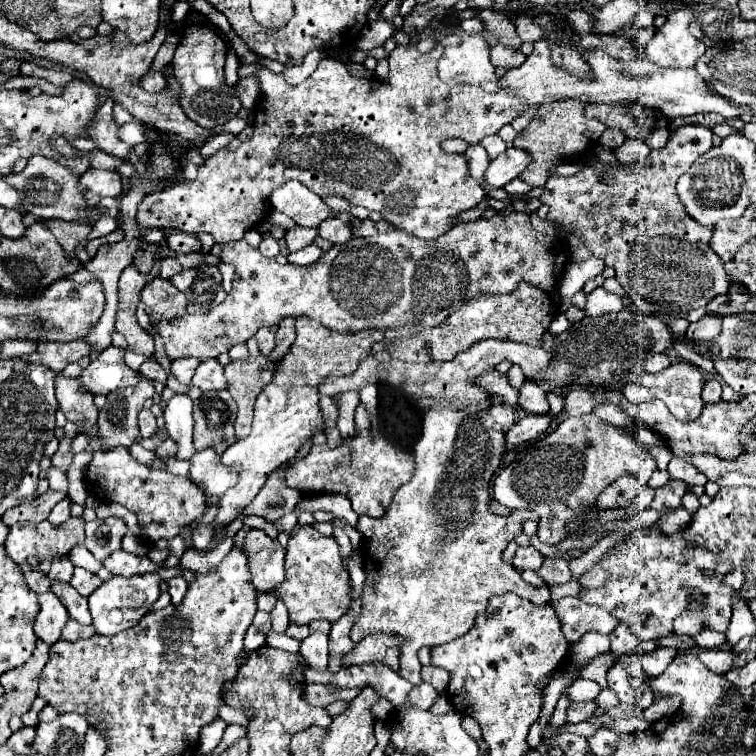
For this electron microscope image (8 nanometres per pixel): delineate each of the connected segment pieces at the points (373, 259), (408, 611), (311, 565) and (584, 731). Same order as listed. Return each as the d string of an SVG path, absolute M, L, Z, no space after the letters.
M497 211L491 219L475 219L469 223L455 225L445 237L425 241L405 231L377 233L371 237L353 237L343 245L333 245L325 251L317 263L297 267L291 263L279 265L275 259L263 257L259 249L251 247L245 239L229 243L221 251L223 261L235 265L233 291L227 299L207 313L185 313L171 321L151 321L151 333L163 339L165 355L169 361L181 357L197 357L199 361L227 353L235 343L247 341L261 327L279 325L283 317L307 315L319 321L323 327L337 333L355 333L361 329L389 329L405 325L441 325L449 313L459 309L463 301L473 299L481 293L513 293L521 281L527 281L547 293L557 293L557 283L567 261L567 247L533 229L529 215L523 211Z
M449 401L433 403L423 417L423 433L415 445L417 471L409 483L401 485L381 519L361 517L357 531L361 527L363 535L363 567L367 573L363 587L363 611L355 625L351 627L351 639L357 643L375 631L389 631L403 637L401 645L401 667L399 673L413 685L421 685L419 675L421 663L417 651L421 647L435 647L463 637L477 613L487 607L489 597L497 593L515 593L537 605L547 605L549 587L533 587L525 583L517 569L505 565L501 551L513 541L515 533L521 531L525 519L537 519L533 511L513 511L509 517L497 517L489 511L489 481L501 465L501 449L505 445L505 435L495 429L493 417L487 409L481 411L479 405L469 405L465 409L453 407Z
M311 527L299 529L287 545L285 555L285 581L277 587L275 595L281 597L289 609L289 619L297 625L311 623L315 619L327 619L333 623L341 617L349 603L349 573L343 565L339 545L333 537L323 537Z
M581 722L573 725L569 725L566 723L565 725L563 725L563 727L561 727L561 729L559 729L559 733L570 732L589 738L590 736L594 735L598 729L598 727L588 722Z

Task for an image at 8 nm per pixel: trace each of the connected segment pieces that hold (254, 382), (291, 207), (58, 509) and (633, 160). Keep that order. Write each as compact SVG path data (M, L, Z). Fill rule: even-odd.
M259 353L259 357L247 357L241 361L231 361L225 367L227 389L237 403L237 419L235 419L235 433L237 439L249 435L251 421L253 421L253 405L261 389L271 383L277 369L277 361Z
M299 181L279 185L275 191L271 191L269 201L275 211L285 213L301 227L319 227L321 221L333 215L333 209L329 209L319 195L305 189L305 185Z
M65 499L65 501L61 501L61 503L57 503L55 507L53 507L53 511L49 513L49 517L47 517L47 521L49 523L53 523L53 525L61 525L61 523L65 523L71 515L69 515L69 499Z
M625 139L625 143L615 151L617 161L623 167L635 167L639 165L641 159L645 159L651 153L649 145L645 141L637 141L637 139Z

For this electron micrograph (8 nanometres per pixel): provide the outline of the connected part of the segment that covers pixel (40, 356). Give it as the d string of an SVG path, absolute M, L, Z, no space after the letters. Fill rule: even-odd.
M75 339L75 341L41 341L37 345L37 351L33 355L23 357L25 361L37 361L49 367L51 371L63 371L65 365L71 361L77 361L91 353L91 345L87 339Z

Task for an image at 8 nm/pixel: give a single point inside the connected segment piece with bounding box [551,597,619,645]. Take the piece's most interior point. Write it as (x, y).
(577, 617)

